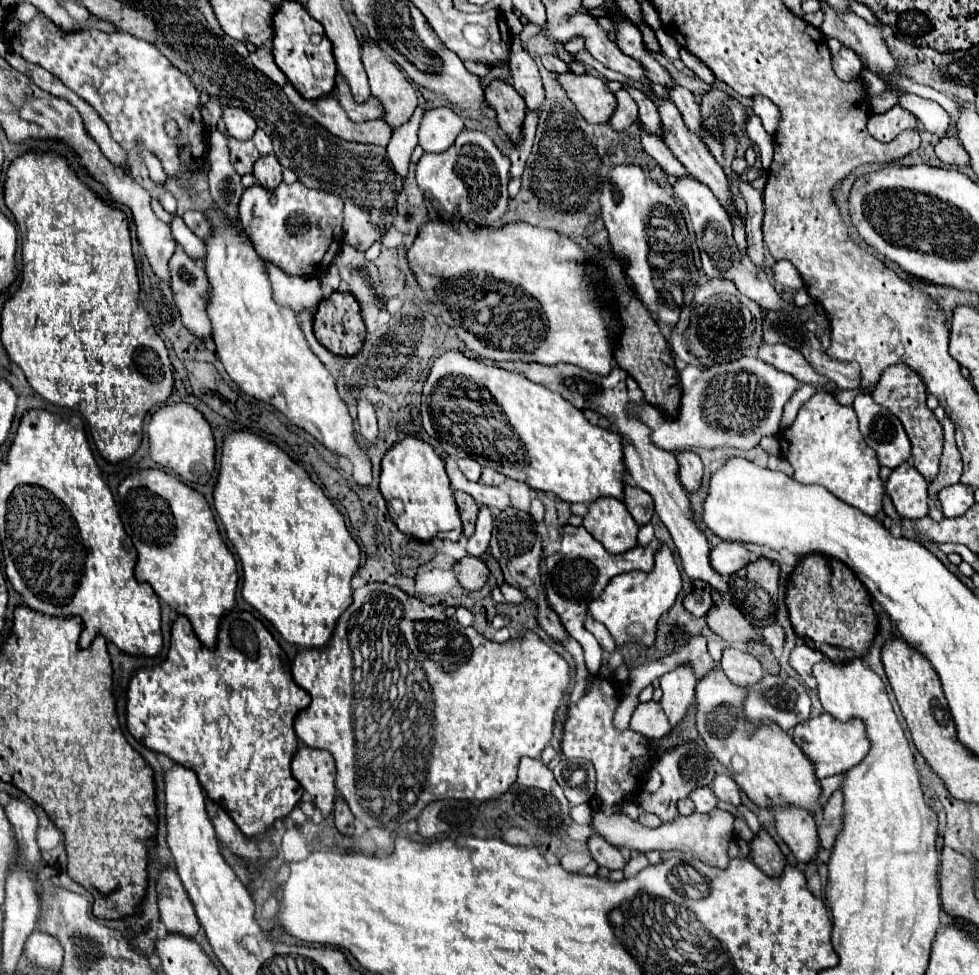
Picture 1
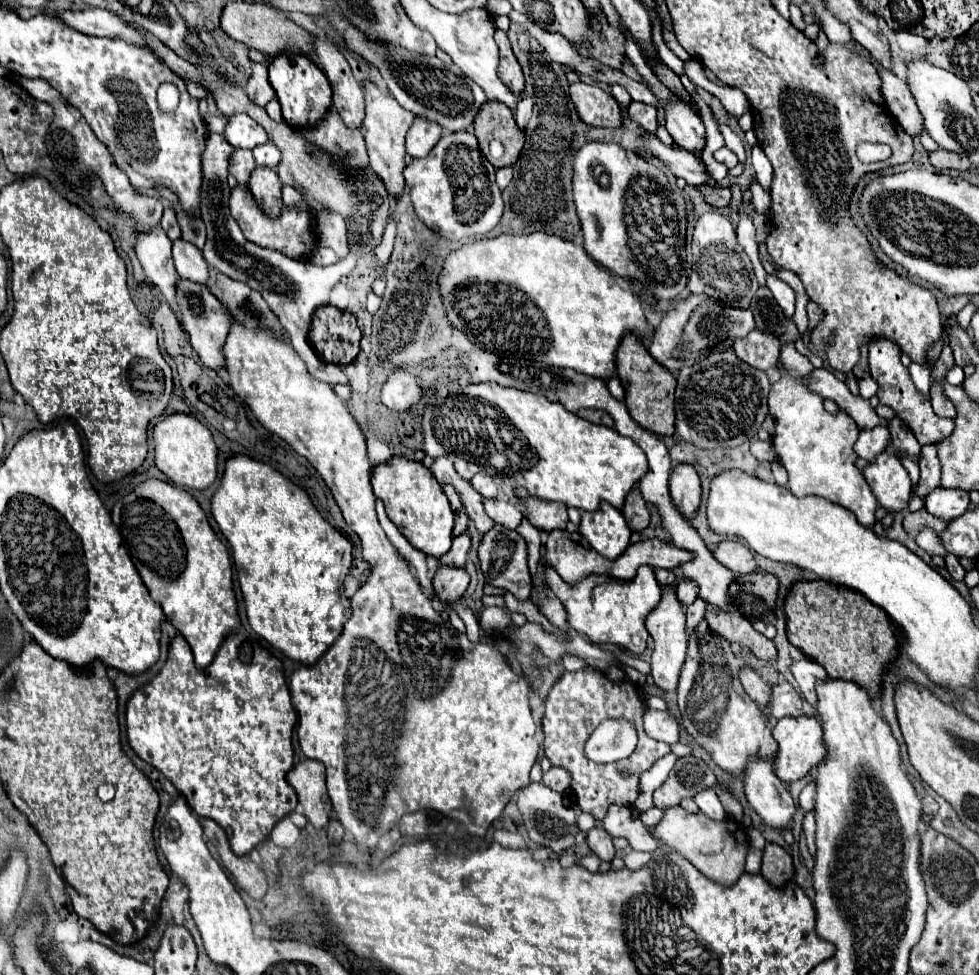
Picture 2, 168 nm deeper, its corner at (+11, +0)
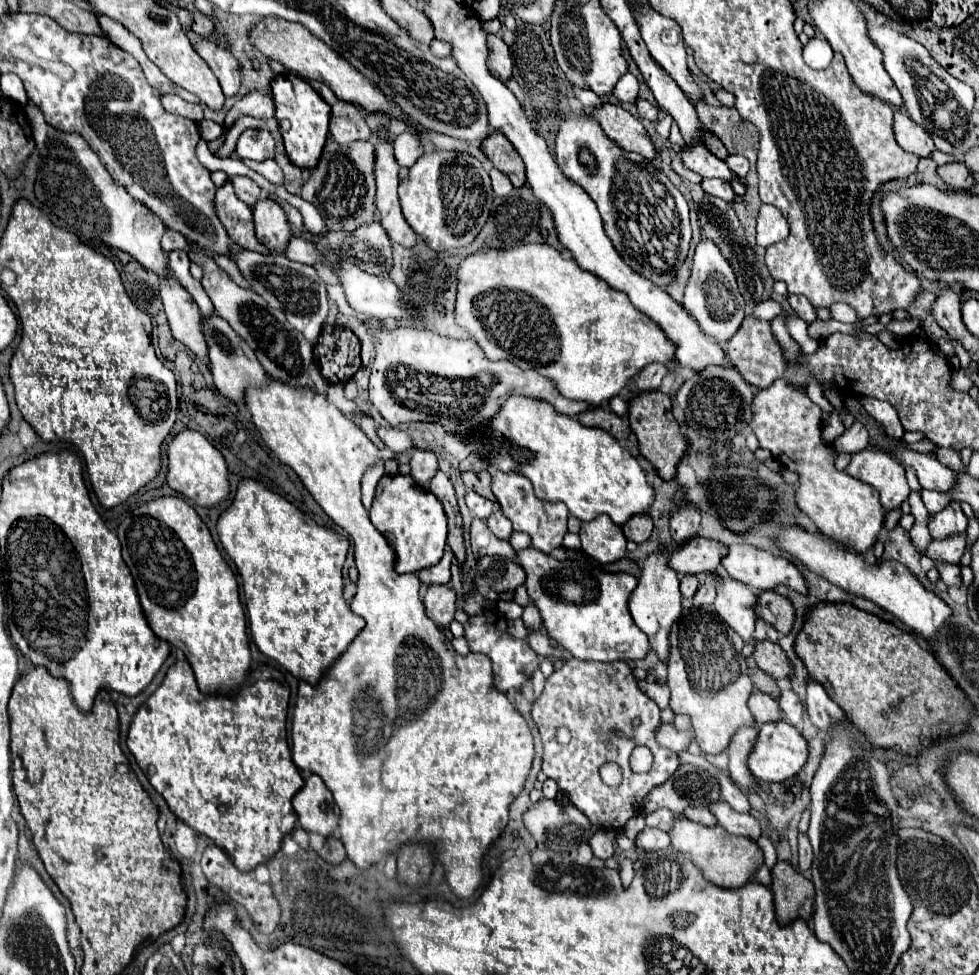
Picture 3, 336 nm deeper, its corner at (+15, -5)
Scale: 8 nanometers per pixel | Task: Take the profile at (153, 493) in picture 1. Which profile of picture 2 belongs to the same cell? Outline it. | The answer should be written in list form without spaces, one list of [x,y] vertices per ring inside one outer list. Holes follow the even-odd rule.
[[[148,479],[140,483],[130,495],[126,495],[112,509],[112,521],[122,533],[126,549],[150,593],[150,597],[160,603],[166,621],[172,623],[178,633],[188,641],[194,653],[194,663],[198,669],[204,669],[212,663],[218,647],[226,639],[228,633],[240,629],[238,621],[238,601],[232,587],[232,565],[230,555],[224,543],[212,531],[206,513],[198,505],[198,501],[184,489],[174,487],[170,483]]]

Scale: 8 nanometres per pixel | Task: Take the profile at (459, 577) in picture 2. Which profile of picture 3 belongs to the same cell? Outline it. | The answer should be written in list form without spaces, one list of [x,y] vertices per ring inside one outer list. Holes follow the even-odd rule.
[[[450,584],[446,586],[428,586],[424,596],[426,614],[440,626],[448,626],[454,620],[456,612],[456,592]]]

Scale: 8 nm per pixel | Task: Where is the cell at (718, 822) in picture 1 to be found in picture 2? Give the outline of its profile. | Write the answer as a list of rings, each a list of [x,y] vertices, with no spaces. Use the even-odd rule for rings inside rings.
[[[680,805],[666,809],[658,827],[652,829],[654,837],[664,845],[682,853],[704,877],[718,885],[734,885],[738,877],[744,873],[746,853],[748,853],[748,835],[740,825],[732,819],[712,821],[704,813],[690,815]]]

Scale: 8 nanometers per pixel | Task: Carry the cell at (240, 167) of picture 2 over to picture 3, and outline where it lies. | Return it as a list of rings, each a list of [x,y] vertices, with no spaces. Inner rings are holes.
[[[234,176],[230,178],[234,190],[236,190],[236,196],[246,202],[248,206],[254,206],[254,202],[260,198],[262,190],[258,188],[258,184],[254,180],[250,180],[248,176]]]

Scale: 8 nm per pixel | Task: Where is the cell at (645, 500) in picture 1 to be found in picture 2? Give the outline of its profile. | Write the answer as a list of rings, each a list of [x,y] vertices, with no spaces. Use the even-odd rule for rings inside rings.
[[[638,489],[630,491],[630,495],[626,499],[626,505],[622,509],[622,515],[628,521],[628,527],[632,531],[642,531],[642,529],[648,527],[648,523],[650,523],[650,511],[648,511],[646,501],[642,499],[642,495],[640,495]]]

